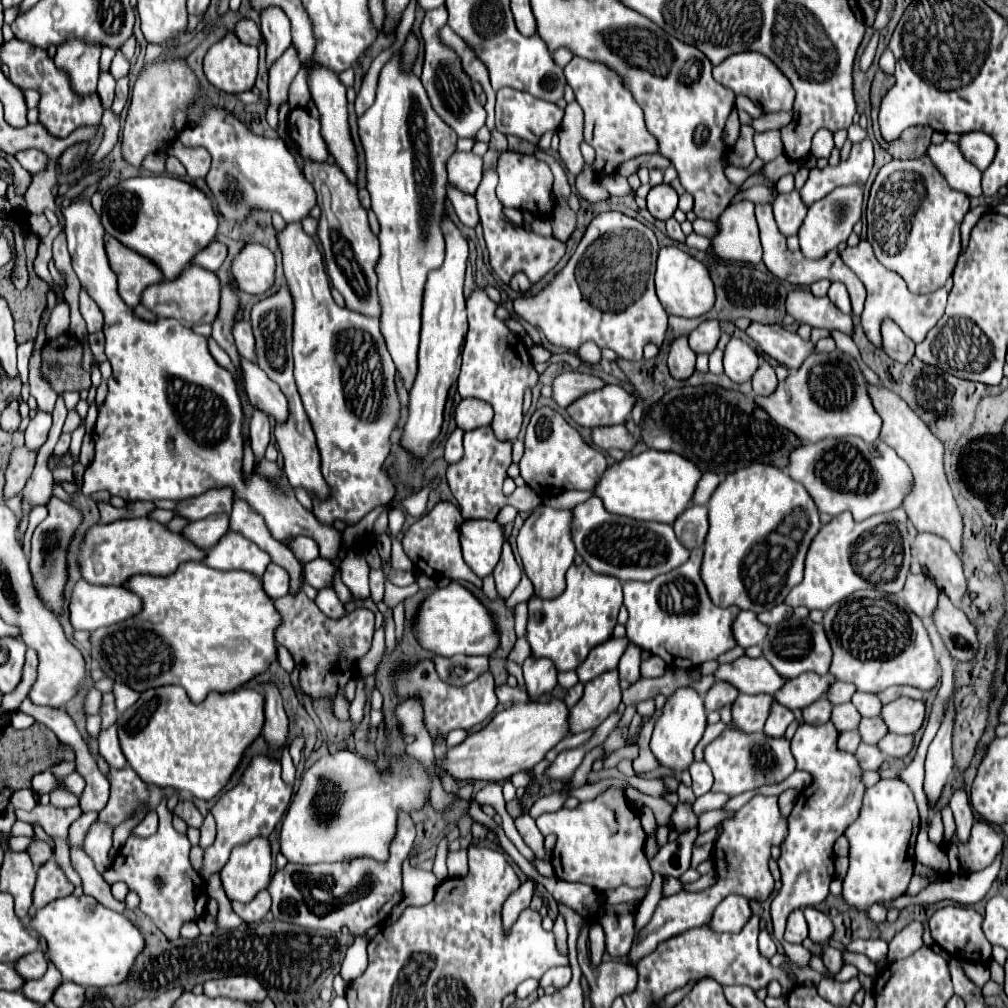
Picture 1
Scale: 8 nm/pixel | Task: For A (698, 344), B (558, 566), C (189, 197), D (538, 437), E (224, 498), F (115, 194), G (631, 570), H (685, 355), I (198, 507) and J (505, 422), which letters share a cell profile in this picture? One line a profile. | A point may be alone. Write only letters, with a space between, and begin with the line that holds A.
A
B
C F
D
E I
G
H
J

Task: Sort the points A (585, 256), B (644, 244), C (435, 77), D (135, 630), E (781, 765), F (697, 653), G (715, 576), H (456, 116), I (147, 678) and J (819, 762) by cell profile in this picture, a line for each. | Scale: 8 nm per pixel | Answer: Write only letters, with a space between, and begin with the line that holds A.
A B
C H
D I
E
F
G
J

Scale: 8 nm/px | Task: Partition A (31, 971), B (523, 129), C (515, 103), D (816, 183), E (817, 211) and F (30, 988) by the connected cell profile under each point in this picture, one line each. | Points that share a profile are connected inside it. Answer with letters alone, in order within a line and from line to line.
A
B C
D
E
F

